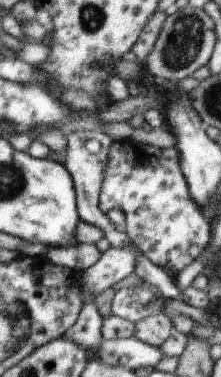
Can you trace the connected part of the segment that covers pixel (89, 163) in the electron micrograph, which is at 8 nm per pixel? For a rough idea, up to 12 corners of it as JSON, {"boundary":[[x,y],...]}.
{"boundary":[[106,133],[67,136],[65,167],[82,222],[110,246],[133,242],[99,207],[113,140]]}

